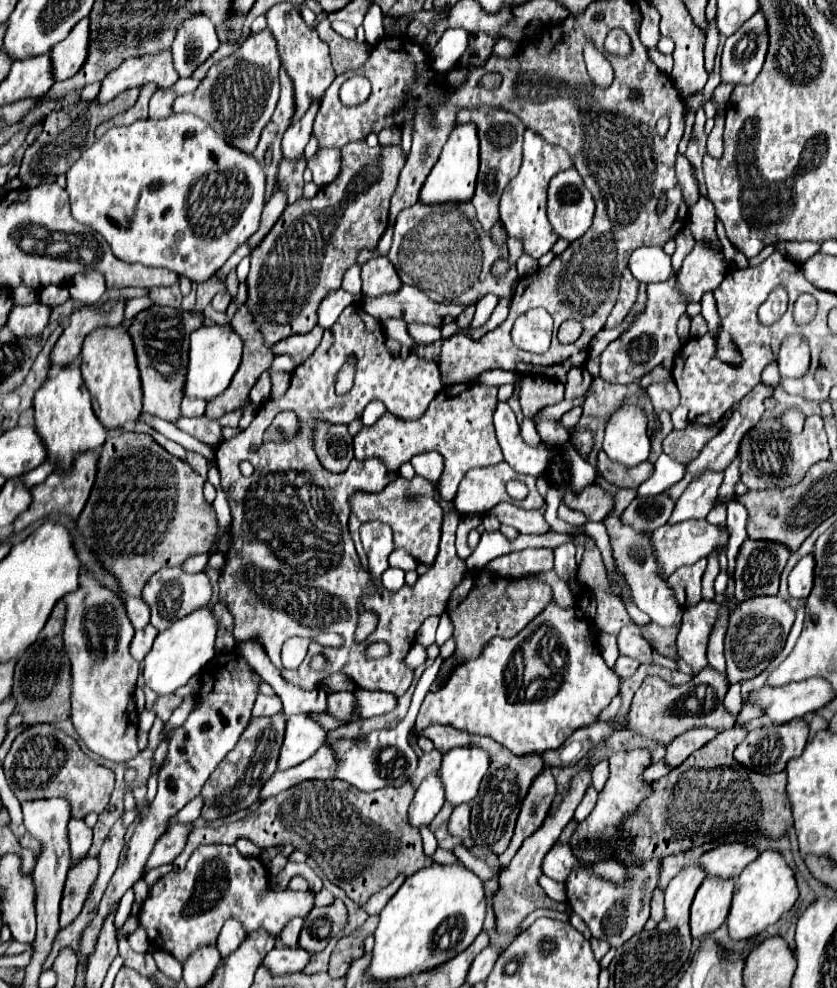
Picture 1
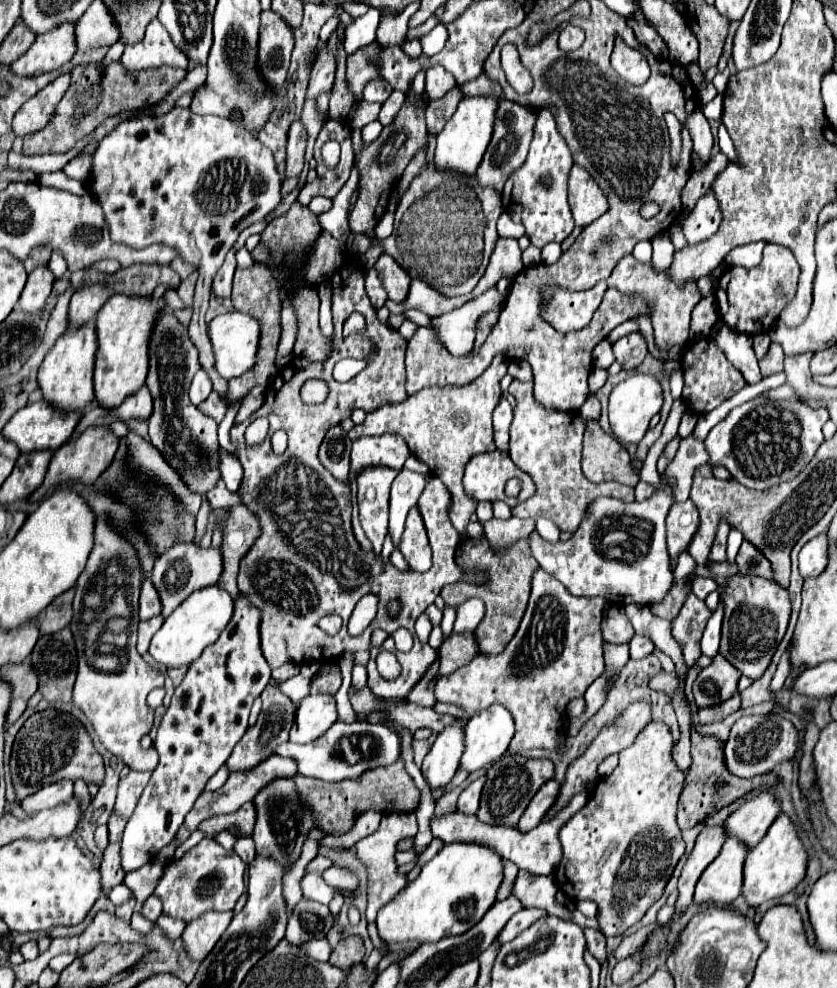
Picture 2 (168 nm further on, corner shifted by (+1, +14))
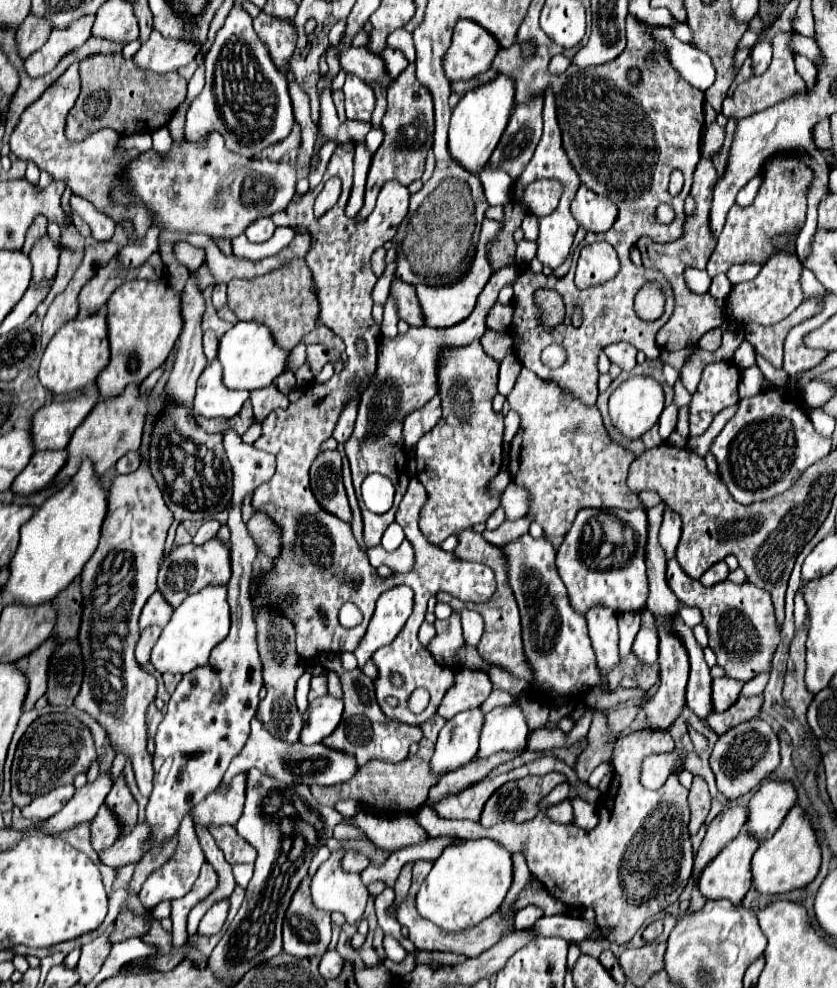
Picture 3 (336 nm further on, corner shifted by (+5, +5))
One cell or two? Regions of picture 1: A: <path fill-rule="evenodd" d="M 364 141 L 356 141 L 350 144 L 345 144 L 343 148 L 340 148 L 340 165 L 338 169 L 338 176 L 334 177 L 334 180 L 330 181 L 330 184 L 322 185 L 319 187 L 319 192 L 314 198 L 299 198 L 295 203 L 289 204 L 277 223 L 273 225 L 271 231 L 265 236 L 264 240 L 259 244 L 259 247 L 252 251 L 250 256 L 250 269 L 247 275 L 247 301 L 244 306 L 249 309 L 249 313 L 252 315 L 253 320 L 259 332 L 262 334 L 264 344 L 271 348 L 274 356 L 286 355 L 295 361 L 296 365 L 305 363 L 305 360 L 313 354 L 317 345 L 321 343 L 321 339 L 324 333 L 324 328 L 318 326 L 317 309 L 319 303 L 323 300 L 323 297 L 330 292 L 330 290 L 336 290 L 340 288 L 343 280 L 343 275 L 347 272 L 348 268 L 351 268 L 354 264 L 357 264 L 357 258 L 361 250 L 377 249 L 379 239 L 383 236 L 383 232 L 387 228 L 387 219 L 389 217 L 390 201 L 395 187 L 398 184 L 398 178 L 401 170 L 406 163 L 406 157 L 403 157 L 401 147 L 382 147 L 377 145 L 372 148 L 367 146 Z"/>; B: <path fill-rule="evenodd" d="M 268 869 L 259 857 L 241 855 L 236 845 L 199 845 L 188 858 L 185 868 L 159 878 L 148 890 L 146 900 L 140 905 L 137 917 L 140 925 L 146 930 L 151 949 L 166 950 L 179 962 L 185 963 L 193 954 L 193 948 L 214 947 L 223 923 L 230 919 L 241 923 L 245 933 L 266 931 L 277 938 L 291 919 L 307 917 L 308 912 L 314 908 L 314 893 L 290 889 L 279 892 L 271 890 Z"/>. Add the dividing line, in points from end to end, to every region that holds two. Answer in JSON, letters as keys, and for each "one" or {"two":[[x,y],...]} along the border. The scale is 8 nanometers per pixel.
{"A":{"two":[[317,325],[314,325],[308,331],[285,336],[270,347]]},"B":"one"}

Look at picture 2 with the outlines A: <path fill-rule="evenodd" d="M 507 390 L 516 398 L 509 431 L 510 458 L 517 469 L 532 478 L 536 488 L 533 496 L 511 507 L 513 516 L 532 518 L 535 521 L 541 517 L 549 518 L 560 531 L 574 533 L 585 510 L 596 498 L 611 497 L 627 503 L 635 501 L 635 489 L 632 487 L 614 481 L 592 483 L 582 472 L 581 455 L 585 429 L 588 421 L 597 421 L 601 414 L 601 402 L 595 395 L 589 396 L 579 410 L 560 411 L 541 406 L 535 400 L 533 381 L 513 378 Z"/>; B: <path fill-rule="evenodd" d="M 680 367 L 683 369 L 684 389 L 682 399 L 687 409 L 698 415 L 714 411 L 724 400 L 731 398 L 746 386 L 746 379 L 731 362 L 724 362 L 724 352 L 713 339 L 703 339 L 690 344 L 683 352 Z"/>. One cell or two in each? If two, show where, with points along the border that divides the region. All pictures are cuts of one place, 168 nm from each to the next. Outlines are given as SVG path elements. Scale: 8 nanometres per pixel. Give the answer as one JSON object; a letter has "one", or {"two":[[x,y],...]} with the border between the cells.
{"A":"one","B":"one"}

